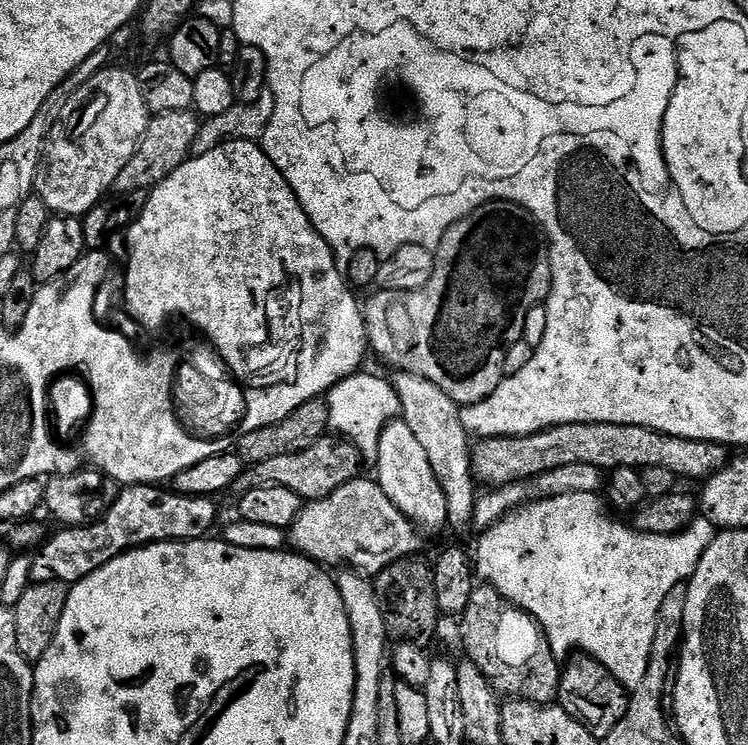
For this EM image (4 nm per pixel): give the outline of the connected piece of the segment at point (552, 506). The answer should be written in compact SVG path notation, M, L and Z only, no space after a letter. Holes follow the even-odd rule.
M568 492L565 496L550 496L533 502L536 503L532 506L532 512L524 512L525 510L509 512L495 526L485 528L479 533L480 541L476 544L476 552L474 551L475 575L481 581L498 589L511 604L516 604L525 612L530 613L536 619L537 624L548 624L548 628L544 632L547 640L556 640L556 644L577 644L577 646L584 644L583 655L593 656L595 660L602 662L602 666L606 666L606 670L610 670L610 674L614 674L614 678L618 678L618 682L623 684L625 688L631 690L638 687L642 678L646 678L646 666L650 662L650 650L654 646L654 630L656 629L658 610L662 606L666 594L670 594L670 590L674 586L678 586L681 582L691 578L696 569L696 564L710 546L712 539L716 537L718 529L709 520L696 518L682 532L676 532L672 536L651 536L648 532L638 532L635 527L628 525L627 528L626 525L611 520L604 513L605 501L595 492L590 494ZM576 576L580 579L580 584L572 584L575 582Z

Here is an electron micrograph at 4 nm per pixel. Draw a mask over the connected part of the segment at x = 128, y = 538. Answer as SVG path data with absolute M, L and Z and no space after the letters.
M134 484L125 487L99 520L78 528L65 527L57 536L52 536L39 545L37 555L32 559L32 580L35 582L62 582L69 586L77 584L82 578L94 574L106 562L118 558L132 548L143 548L145 544L165 544L167 540L203 540L216 524L215 499L206 496L183 496L181 492L169 490L164 486Z

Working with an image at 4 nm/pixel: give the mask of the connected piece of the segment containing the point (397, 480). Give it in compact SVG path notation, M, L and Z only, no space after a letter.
M402 419L393 420L382 430L374 467L375 479L386 498L390 498L390 502L394 502L394 506L398 506L398 510L402 510L404 517L417 529L444 528L447 525L446 497L442 487L431 470L426 450L422 450L421 443Z

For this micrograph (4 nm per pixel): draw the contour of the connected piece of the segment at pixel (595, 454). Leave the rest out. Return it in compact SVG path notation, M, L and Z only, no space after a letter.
M590 422L589 424L555 424L529 436L490 436L471 445L472 472L477 485L485 489L501 488L507 484L523 484L562 466L585 464L602 470L662 466L678 478L703 482L724 467L730 452L723 444L691 440L650 430L646 426Z

